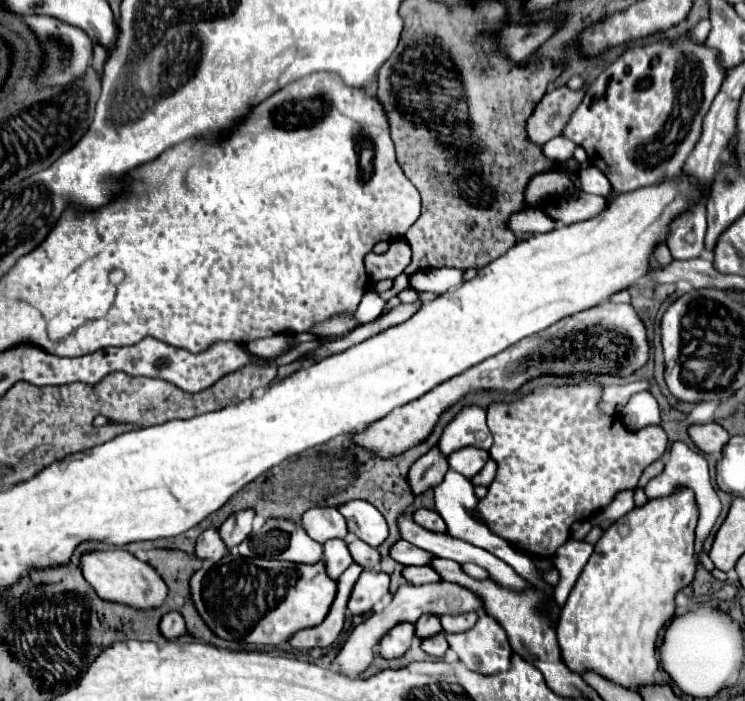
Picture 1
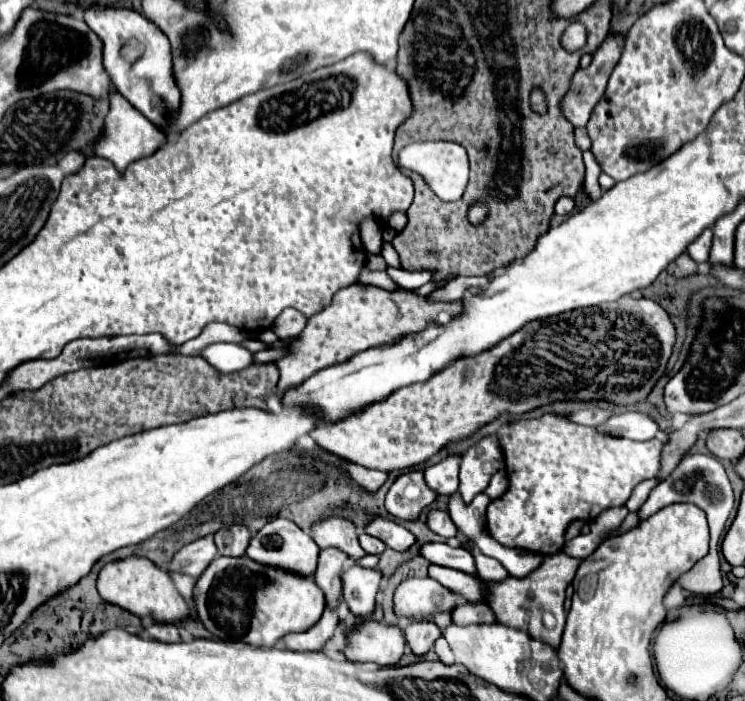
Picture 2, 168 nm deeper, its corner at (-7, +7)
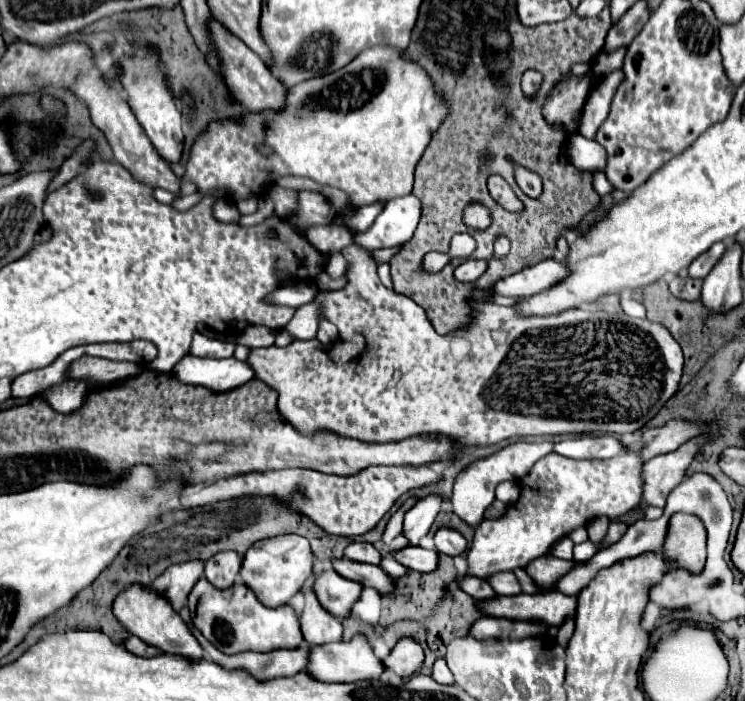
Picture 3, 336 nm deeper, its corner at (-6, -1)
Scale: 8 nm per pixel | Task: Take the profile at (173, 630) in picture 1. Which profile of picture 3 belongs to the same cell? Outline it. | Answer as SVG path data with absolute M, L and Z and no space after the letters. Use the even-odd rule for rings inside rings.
M129 635L125 641L123 641L123 647L127 651L131 651L133 655L139 655L139 657L155 657L159 655L159 651L155 647L149 647L147 643L143 643L139 637L135 635Z

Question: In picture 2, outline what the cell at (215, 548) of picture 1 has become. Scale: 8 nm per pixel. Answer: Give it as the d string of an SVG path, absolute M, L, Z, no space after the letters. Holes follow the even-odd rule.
M206 535L204 539L196 539L196 541L188 543L188 547L182 547L172 557L170 571L198 577L208 567L208 563L212 563L212 559L216 555L218 555L218 551L216 551L216 543L214 543L214 535Z

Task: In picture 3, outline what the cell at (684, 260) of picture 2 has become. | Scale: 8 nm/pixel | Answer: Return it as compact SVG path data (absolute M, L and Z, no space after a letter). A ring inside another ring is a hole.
M675 275L669 281L671 293L675 297L683 299L683 301L699 301L699 297L701 297L701 285L703 285L703 281L691 279L687 275Z

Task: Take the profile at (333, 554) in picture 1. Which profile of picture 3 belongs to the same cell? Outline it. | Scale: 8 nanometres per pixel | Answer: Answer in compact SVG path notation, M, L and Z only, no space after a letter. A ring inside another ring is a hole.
M313 591L305 595L305 609L299 619L301 629L303 629L303 639L311 645L321 645L329 641L341 641L343 627L337 617L327 613Z

